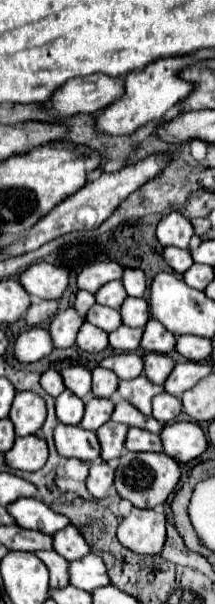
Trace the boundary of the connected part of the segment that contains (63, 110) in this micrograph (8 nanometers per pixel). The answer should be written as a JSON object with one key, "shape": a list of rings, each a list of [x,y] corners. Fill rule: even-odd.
{"shape":[[[91,74],[83,80],[69,80],[51,98],[51,112],[55,118],[69,118],[73,114],[93,114],[107,108],[125,92],[123,76],[111,78],[107,74]]]}

